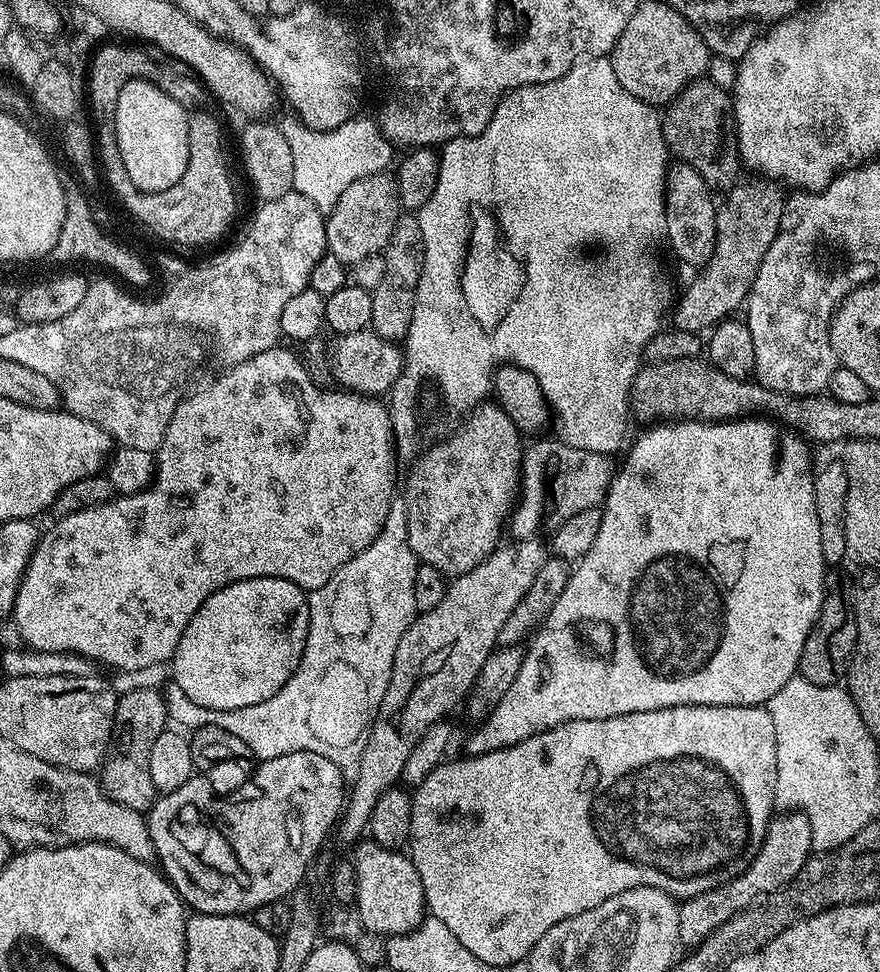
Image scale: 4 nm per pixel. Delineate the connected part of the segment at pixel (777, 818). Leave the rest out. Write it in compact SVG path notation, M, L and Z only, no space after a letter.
M788 810L783 814L773 815L758 854L748 863L742 874L726 881L725 884L719 884L714 890L706 890L680 904L678 938L681 945L685 949L695 950L711 932L718 930L718 926L734 918L734 914L746 910L761 898L772 896L785 888L794 878L794 874L802 870L802 866L811 855L813 855L812 839L810 822L807 818L799 810Z

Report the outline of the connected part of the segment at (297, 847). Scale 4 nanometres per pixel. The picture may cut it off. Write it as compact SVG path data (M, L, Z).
M291 752L259 761L255 766L252 780L221 800L212 793L212 784L206 777L193 774L173 793L161 795L147 813L155 859L193 913L248 914L258 906L266 906L266 902L291 897L305 883L310 862L325 847L324 839L342 815L346 780L344 784L341 765L330 762L330 758L313 752Z

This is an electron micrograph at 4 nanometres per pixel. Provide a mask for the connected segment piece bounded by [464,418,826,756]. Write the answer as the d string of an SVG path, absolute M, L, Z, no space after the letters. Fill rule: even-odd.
M768 418L719 422L677 420L649 427L652 429L642 433L633 442L632 449L630 444L604 496L594 546L590 546L588 553L571 569L566 588L554 602L542 627L531 637L532 645L527 646L523 653L521 668L514 682L484 716L489 715L484 725L469 734L464 744L468 756L481 756L508 748L571 720L605 720L635 712L694 704L737 704L747 708L764 706L771 696L778 694L778 690L782 690L782 686L797 675L802 646L806 646L806 638L824 601L826 565L822 554L822 530L819 528L818 536L812 536L812 520L804 520L804 498L814 498L814 468L808 465L809 445L796 434L788 434L792 436L786 437L784 444L772 444L772 427L773 421Z

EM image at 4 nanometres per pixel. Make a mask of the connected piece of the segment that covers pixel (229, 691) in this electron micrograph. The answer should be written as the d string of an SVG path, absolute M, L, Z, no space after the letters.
M263 576L228 584L202 601L200 608L190 618L170 661L171 679L180 687L182 694L190 698L190 702L198 702L198 706L215 712L258 706L258 702L274 698L274 694L286 686L300 665L309 626L308 596L305 589L299 588L294 582Z

